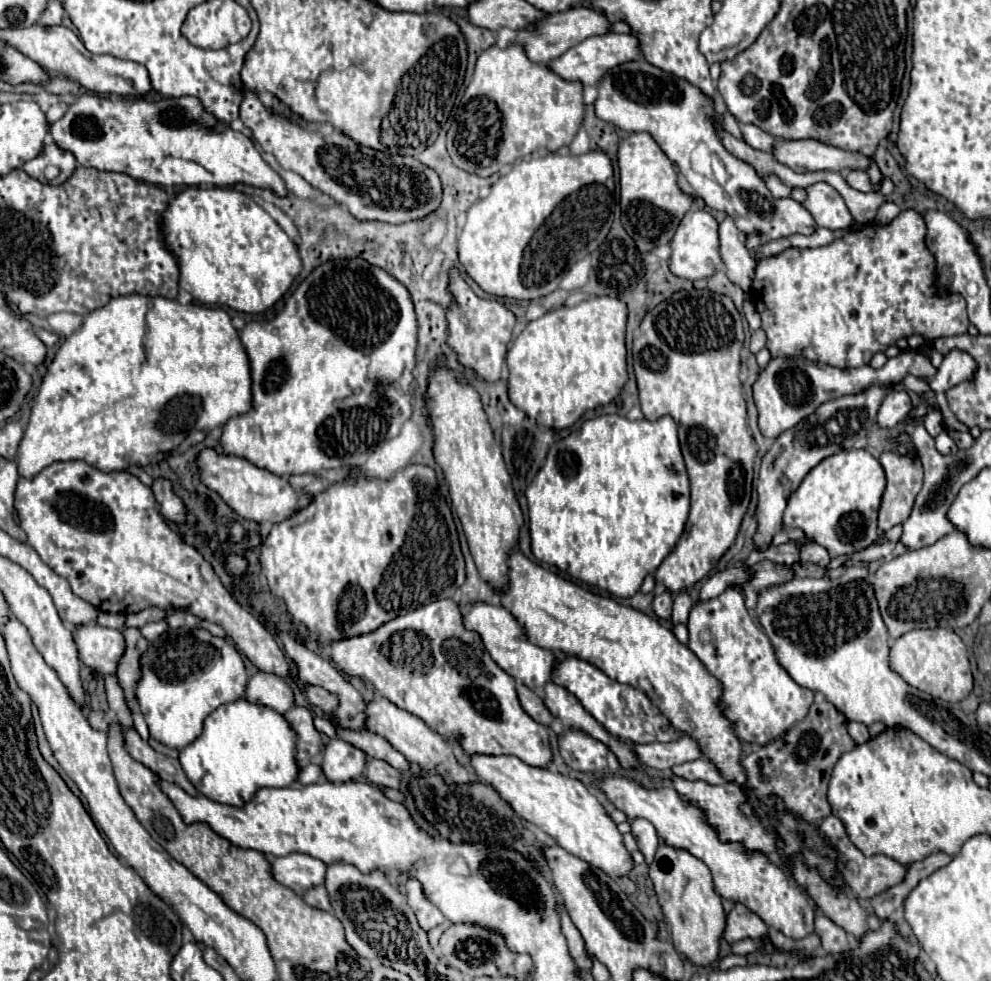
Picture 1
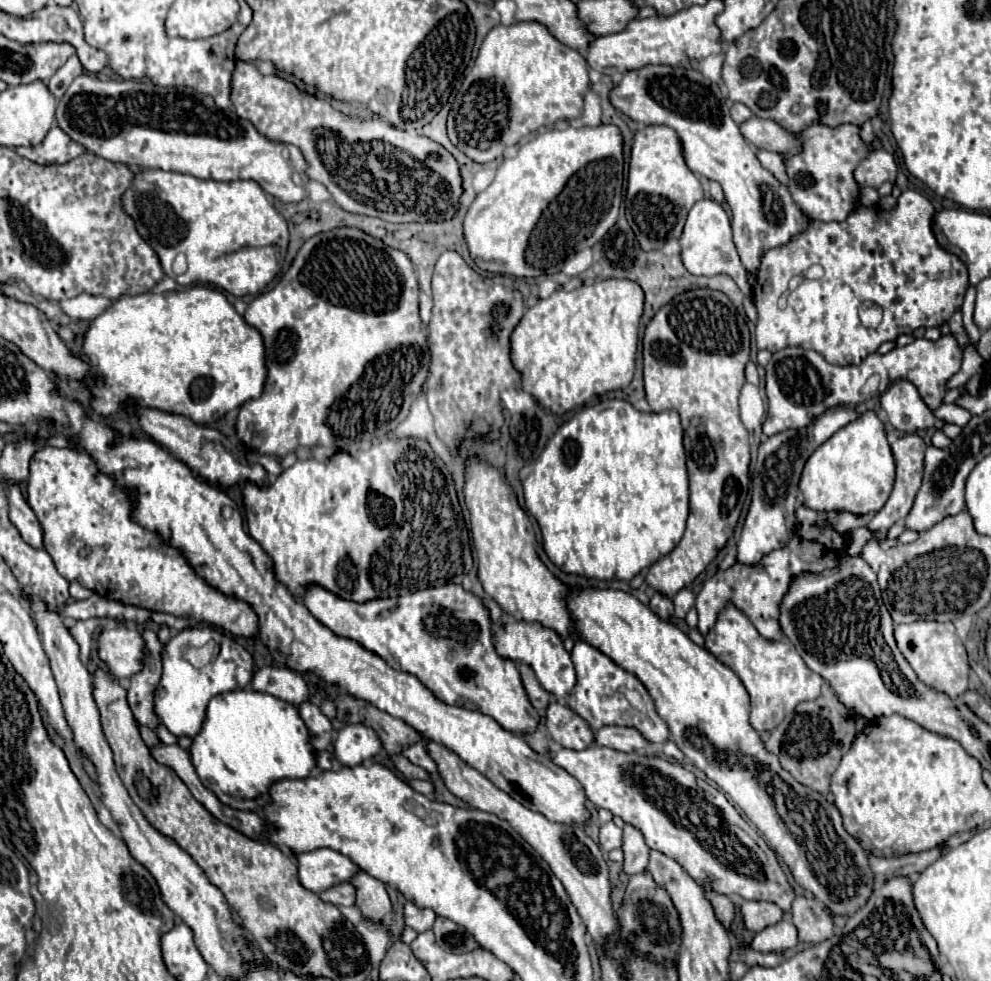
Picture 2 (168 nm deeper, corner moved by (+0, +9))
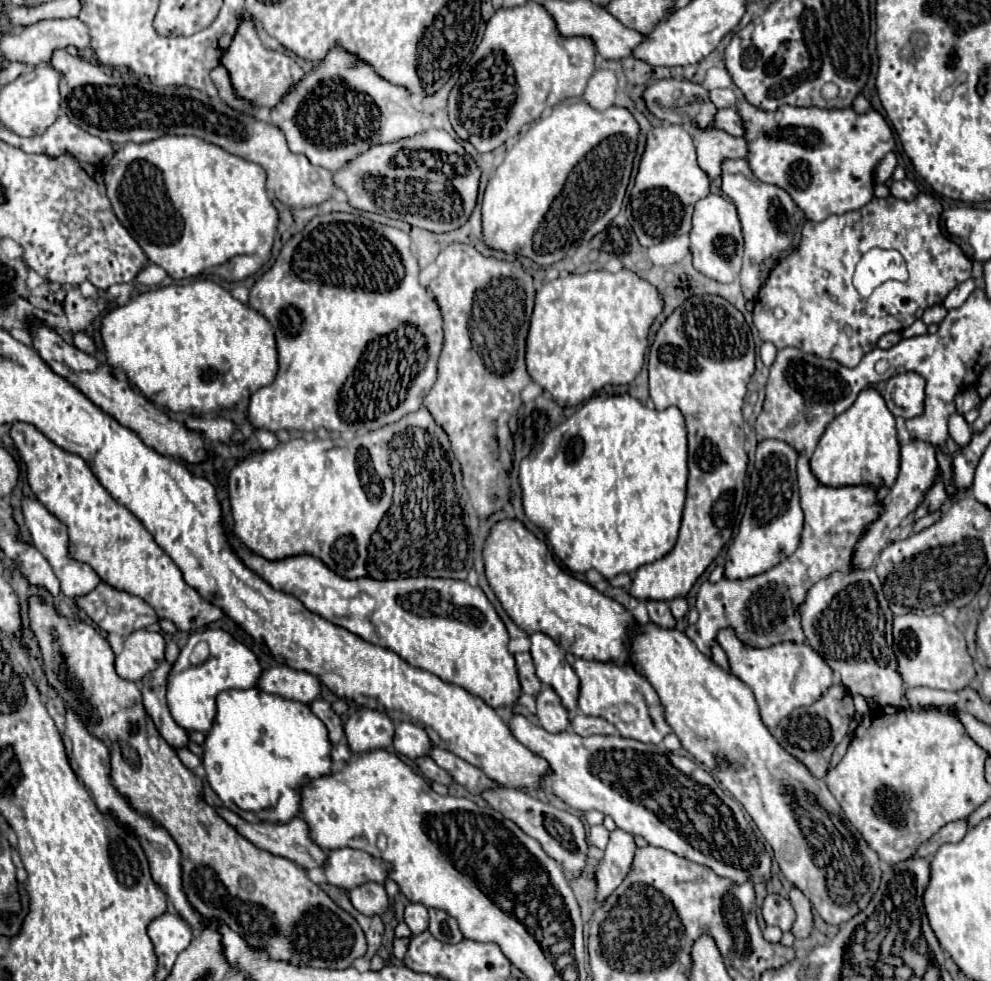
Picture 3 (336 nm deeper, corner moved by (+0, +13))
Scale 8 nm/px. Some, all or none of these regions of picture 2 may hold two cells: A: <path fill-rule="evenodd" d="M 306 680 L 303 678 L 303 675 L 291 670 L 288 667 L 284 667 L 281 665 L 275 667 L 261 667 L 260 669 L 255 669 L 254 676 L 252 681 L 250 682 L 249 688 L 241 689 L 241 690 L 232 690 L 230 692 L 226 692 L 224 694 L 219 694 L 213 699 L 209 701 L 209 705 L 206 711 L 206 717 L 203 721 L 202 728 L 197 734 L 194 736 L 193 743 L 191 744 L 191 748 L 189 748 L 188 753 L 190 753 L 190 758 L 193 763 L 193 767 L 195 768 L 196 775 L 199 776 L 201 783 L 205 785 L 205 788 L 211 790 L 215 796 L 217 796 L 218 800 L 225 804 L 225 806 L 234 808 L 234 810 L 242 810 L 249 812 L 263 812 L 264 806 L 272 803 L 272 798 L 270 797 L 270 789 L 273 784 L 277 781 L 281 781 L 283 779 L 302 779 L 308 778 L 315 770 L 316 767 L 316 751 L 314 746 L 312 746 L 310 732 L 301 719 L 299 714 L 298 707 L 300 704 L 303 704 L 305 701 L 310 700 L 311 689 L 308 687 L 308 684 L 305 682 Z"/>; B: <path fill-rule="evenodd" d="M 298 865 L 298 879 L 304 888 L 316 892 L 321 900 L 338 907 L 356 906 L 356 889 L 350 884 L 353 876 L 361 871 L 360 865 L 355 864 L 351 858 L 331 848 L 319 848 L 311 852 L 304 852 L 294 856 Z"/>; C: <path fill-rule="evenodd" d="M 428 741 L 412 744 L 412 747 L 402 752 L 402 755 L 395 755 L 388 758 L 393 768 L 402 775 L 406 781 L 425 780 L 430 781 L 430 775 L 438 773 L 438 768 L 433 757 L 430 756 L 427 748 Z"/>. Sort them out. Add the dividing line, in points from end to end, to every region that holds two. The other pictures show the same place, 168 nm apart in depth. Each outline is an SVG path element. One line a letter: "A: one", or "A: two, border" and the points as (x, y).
A: two, border (249, 688), (275, 695), (297, 707)
B: two, border (349, 883), (337, 883), (318, 894)
C: two, border (402, 755), (416, 765), (423, 767), (430, 774)

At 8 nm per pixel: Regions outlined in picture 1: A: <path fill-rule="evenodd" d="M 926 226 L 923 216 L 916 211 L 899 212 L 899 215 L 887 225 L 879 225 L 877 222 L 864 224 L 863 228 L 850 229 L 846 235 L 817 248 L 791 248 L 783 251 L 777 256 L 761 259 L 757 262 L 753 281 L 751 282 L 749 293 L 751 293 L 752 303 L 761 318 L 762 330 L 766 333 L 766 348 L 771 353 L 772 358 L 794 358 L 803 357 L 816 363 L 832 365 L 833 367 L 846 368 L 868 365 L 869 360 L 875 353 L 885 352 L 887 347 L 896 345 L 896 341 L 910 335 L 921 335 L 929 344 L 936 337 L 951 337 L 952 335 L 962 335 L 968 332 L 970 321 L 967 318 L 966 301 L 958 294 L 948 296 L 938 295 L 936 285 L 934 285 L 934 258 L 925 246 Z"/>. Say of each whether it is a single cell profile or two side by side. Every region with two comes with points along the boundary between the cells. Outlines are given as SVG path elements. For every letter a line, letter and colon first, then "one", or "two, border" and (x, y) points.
A: one

